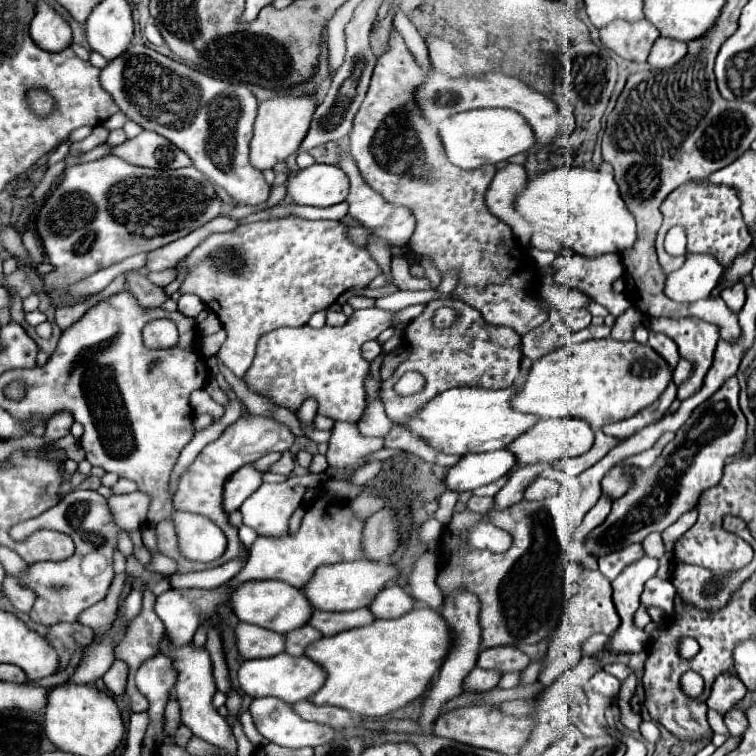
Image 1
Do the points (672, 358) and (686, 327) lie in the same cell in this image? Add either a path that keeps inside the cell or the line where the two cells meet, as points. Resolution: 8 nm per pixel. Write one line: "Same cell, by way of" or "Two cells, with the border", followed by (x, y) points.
Two cells, with the border (650, 331), (665, 334), (666, 337), (669, 337), (671, 340), (673, 340), (673, 342), (677, 345), (680, 357)

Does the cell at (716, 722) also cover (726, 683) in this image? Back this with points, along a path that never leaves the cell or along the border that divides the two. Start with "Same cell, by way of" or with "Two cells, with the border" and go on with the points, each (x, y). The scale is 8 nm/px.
Two cells, with the border (707, 708), (716, 710), (718, 713), (721, 713), (723, 715)

